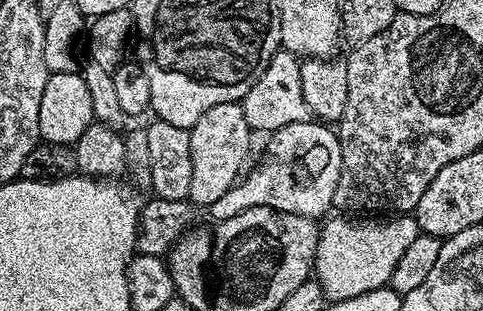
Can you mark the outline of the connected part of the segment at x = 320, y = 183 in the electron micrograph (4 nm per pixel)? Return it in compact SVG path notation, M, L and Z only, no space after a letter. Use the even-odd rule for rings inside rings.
M308 120L301 123L287 124L271 134L273 143L269 146L269 151L265 154L265 159L258 164L257 170L253 170L249 175L246 173L241 181L228 190L223 199L224 205L236 207L237 210L246 210L252 206L270 206L276 210L282 210L288 214L298 214L308 218L320 219L320 214L325 209L333 206L335 188L339 184L341 175L341 140L336 133L333 134L328 125L316 120Z

